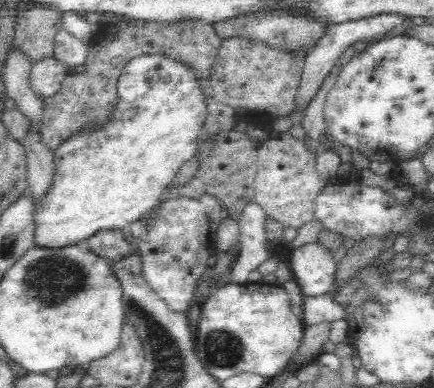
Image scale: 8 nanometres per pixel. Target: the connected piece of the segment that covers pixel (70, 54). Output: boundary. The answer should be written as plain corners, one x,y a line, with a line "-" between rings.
60,21
56,25
56,30
52,57
65,63
69,70
77,65
83,65
88,54
87,45
79,42
69,31
66,31
63,25
60,25

